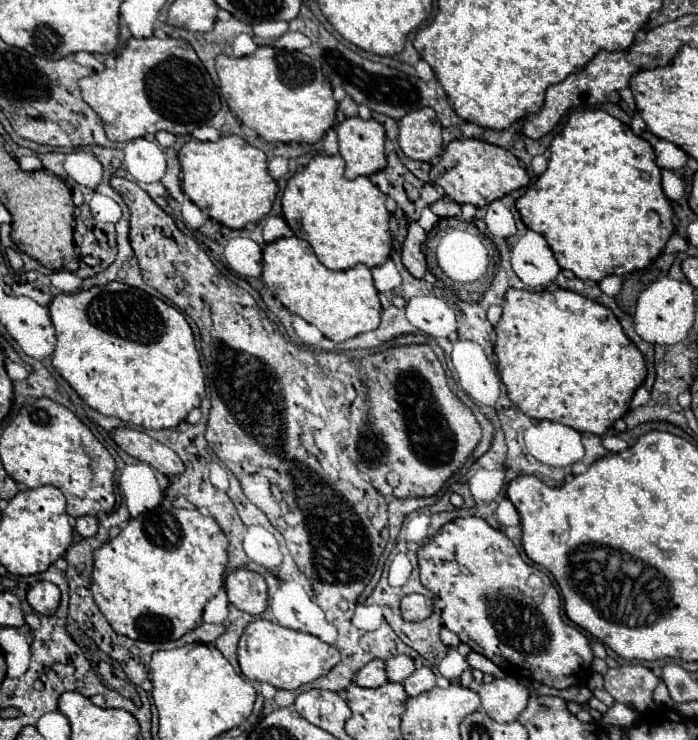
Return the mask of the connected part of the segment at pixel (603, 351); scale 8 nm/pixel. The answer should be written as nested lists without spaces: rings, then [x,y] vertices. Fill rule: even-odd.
[[[508,288],[502,308],[502,318],[494,328],[494,352],[498,356],[498,372],[508,398],[530,418],[554,420],[578,432],[604,436],[612,424],[628,412],[634,390],[646,378],[644,358],[624,334],[612,310],[564,288],[556,288],[554,292]]]

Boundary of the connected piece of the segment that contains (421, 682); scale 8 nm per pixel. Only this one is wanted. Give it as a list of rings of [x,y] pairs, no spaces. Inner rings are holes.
[[[422,666],[422,668],[414,670],[402,684],[404,684],[408,696],[418,696],[418,694],[428,692],[436,686],[436,676],[430,666]]]

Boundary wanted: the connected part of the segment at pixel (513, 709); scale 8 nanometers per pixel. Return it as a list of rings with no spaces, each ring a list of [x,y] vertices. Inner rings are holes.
[[[512,676],[480,684],[480,700],[486,714],[496,722],[514,722],[526,708],[530,692]]]

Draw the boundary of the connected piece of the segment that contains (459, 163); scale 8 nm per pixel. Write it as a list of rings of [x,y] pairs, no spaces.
[[[474,138],[452,140],[440,156],[440,162],[432,166],[430,180],[432,184],[440,186],[454,202],[472,204],[476,208],[488,206],[492,200],[500,200],[508,192],[518,190],[530,182],[526,170],[520,166],[520,160],[512,152]]]

